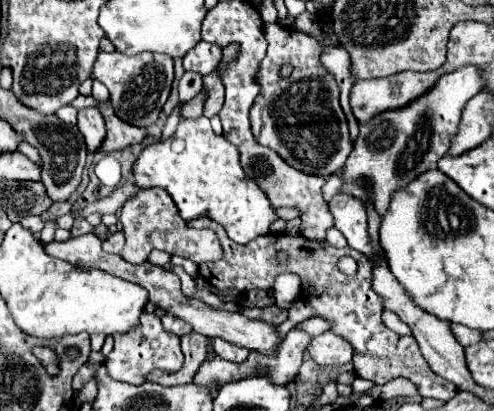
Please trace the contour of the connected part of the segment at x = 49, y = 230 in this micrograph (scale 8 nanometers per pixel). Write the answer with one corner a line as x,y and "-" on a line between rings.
55,221
45,222
45,226
42,231
38,234
38,239
43,244
48,244
54,240
55,231
58,228
58,225

